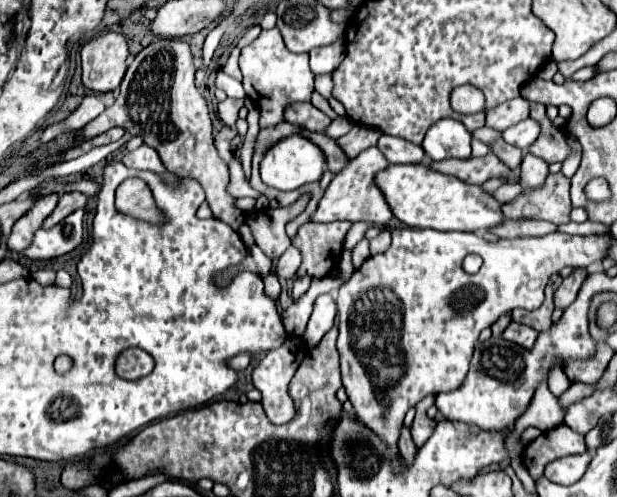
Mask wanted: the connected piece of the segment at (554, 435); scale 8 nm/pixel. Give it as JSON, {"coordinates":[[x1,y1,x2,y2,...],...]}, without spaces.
{"coordinates":[[562,423,550,431,544,431,540,437,528,443,522,451,522,463,532,475,532,479,538,481,544,475,546,463,584,451,588,451,584,435,572,431,568,425]]}

